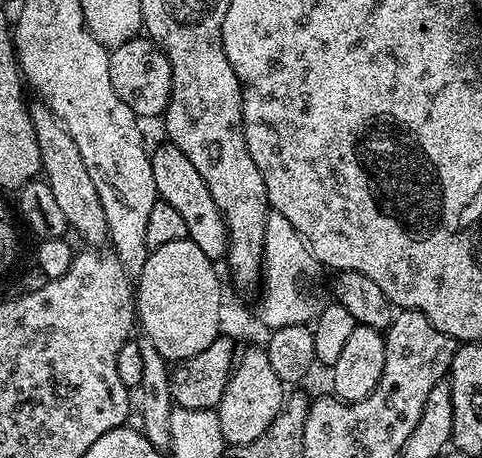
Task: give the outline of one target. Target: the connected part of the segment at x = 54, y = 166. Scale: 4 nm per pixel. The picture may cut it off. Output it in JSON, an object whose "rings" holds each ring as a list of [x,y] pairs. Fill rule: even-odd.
{"rings":[[[35,100],[29,106],[33,132],[37,136],[37,148],[41,148],[42,177],[49,184],[57,205],[65,216],[68,227],[76,230],[91,248],[102,247],[108,241],[105,224],[105,208],[101,208],[101,196],[97,196],[97,188],[85,168],[85,160],[81,160],[81,152],[77,144],[73,144],[73,136],[65,132],[61,120],[42,102]]]}

